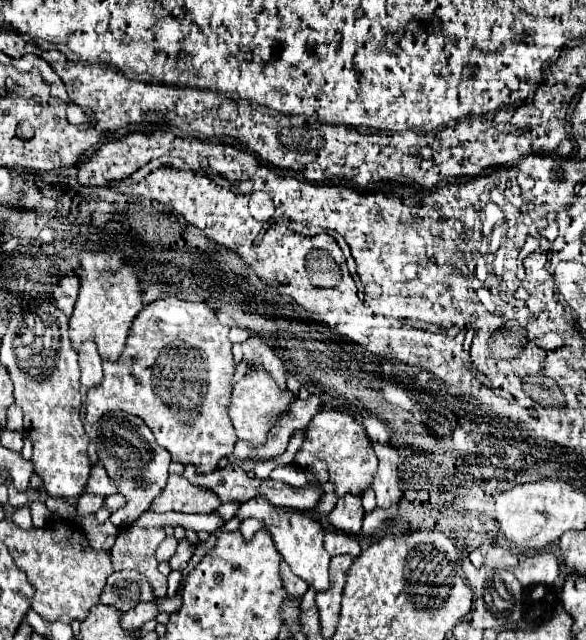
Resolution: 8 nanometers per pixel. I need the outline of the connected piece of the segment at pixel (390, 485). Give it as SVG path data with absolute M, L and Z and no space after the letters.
M374 445L376 457L380 461L374 477L374 493L378 507L388 509L400 503L400 485L398 485L398 453L390 445Z

